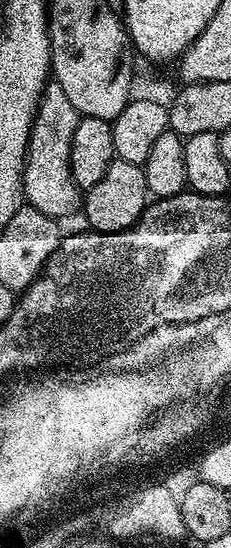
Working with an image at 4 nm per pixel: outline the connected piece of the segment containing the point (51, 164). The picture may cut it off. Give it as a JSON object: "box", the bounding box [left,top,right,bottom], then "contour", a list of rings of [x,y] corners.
{"box":[23,81,81,221],"contour":[[[54,81],[48,82],[39,101],[35,123],[31,127],[31,140],[27,146],[27,163],[23,167],[23,197],[33,209],[45,213],[49,218],[63,221],[66,215],[80,210],[81,189],[71,172],[71,146],[73,133],[81,116],[73,109],[65,89]]]}

